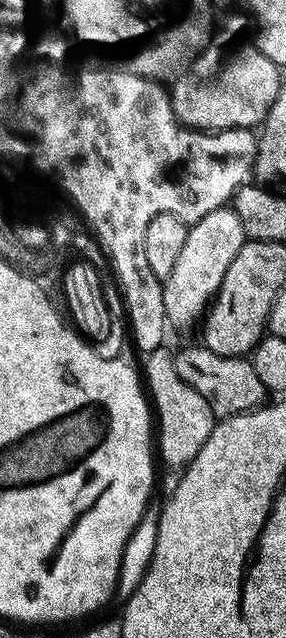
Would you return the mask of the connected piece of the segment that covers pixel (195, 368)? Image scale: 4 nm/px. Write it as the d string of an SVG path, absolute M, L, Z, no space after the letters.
M203 344L197 346L185 346L174 353L175 372L183 376L207 404L211 404L211 412L218 418L229 418L233 414L246 414L248 410L256 410L257 407L266 405L267 391L265 385L255 373L252 361L248 357L232 358L231 356L219 356L211 352Z

